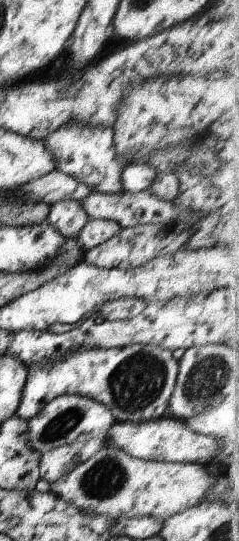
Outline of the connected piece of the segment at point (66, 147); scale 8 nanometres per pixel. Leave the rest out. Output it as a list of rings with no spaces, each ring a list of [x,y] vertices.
[[[70,122],[65,126],[58,127],[41,141],[55,158],[55,170],[73,176],[95,192],[115,195],[123,192],[120,182],[122,167],[116,159],[112,134],[113,129],[111,128],[87,127]]]

